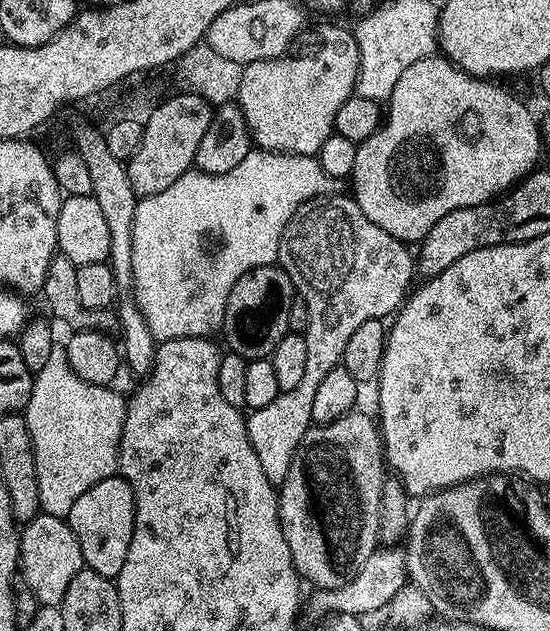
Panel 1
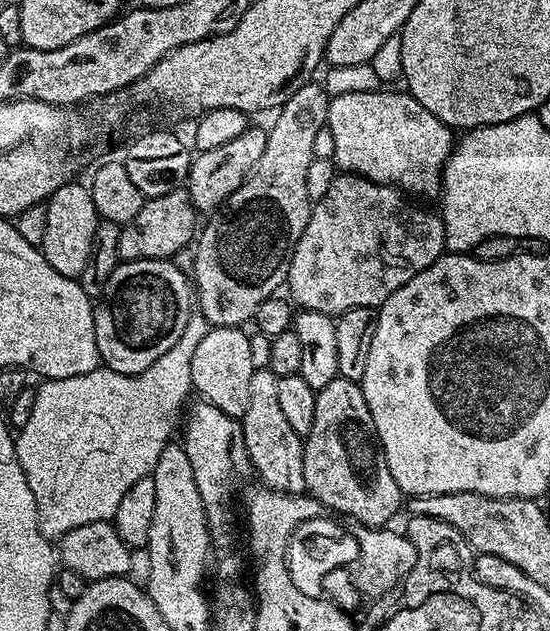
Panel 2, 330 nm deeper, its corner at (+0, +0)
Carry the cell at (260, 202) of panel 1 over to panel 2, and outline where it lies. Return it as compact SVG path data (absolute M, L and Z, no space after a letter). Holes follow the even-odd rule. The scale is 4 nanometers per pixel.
M193 314L188 319L186 330L182 330L182 338L178 338L178 342L174 342L174 346L170 346L154 366L142 370L142 374L137 376L100 376L101 373L95 371L74 378L44 380L42 386L36 388L34 410L26 426L15 433L14 439L22 474L26 474L26 482L30 482L30 494L34 494L36 513L40 515L40 533L59 538L90 522L115 521L122 494L126 494L134 482L152 475L154 466L158 466L159 455L173 439L172 431L175 428L177 431L184 402L194 392L190 361L209 327L203 316Z

